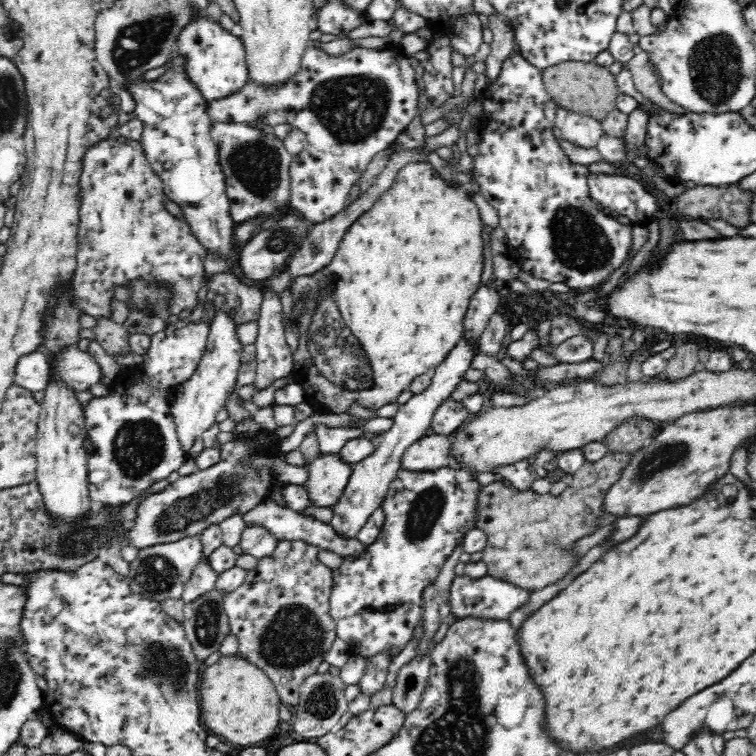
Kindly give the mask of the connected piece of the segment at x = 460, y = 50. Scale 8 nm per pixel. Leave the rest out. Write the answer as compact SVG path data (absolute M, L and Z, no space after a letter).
M477 16L462 18L462 21L458 22L457 32L449 37L454 52L464 58L475 56L483 43L482 29Z

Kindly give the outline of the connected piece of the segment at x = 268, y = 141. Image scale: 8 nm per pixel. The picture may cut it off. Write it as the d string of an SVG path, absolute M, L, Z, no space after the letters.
M212 123L209 126L212 143L217 146L221 168L227 179L231 212L236 222L253 221L259 215L278 217L287 209L290 197L290 164L295 160L284 147L283 142L271 131L260 134L246 123Z

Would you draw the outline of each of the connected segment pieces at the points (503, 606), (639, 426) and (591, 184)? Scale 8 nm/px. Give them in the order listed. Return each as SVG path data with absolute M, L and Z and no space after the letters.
M465 573L453 574L449 588L450 612L456 618L480 616L494 619L507 619L508 613L520 606L530 592L524 592L503 580L485 575L482 578L470 578Z
M636 415L624 419L612 432L608 432L600 441L608 451L638 451L651 439L656 424L650 417Z
M612 172L589 173L587 184L597 203L630 224L646 223L657 210L656 198L632 177Z

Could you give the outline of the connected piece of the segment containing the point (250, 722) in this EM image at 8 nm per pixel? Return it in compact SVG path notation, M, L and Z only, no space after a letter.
M222 655L222 658L216 664L208 666L202 672L199 683L199 719L208 733L217 735L221 740L241 749L249 745L260 744L278 726L278 706L280 698L274 689L274 684L272 684L272 681L260 668L250 661L241 659L236 655Z

